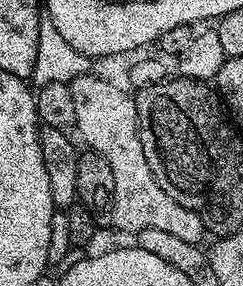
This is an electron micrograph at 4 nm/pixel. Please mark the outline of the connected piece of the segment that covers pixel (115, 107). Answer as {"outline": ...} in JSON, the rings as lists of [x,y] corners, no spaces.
{"outline":[[[93,74],[79,76],[71,82],[70,87],[74,94],[75,131],[80,132],[91,151],[110,162],[110,170],[114,173],[114,194],[110,209],[113,222],[124,232],[138,234],[147,228],[163,230],[185,242],[200,244],[206,236],[200,213],[174,202],[174,198],[170,198],[170,194],[158,186],[154,174],[148,168],[140,141],[133,93],[118,90]]]}

